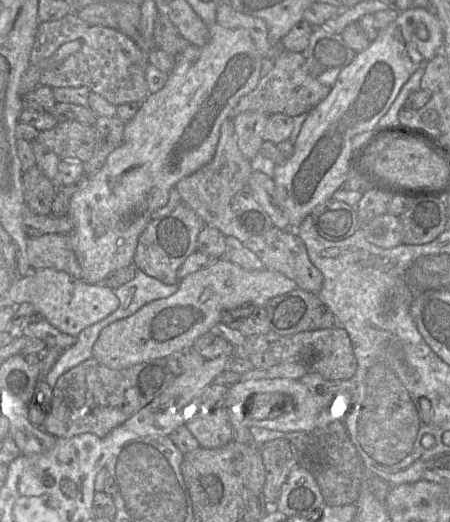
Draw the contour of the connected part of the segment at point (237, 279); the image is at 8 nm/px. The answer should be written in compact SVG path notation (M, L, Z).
M227 258L194 272L178 282L178 290L171 296L145 304L130 317L104 328L96 340L92 355L106 367L120 370L169 355L193 345L195 340L221 322L224 314L247 306L264 306L271 298L298 288L297 283L284 274L262 268L249 271Z

